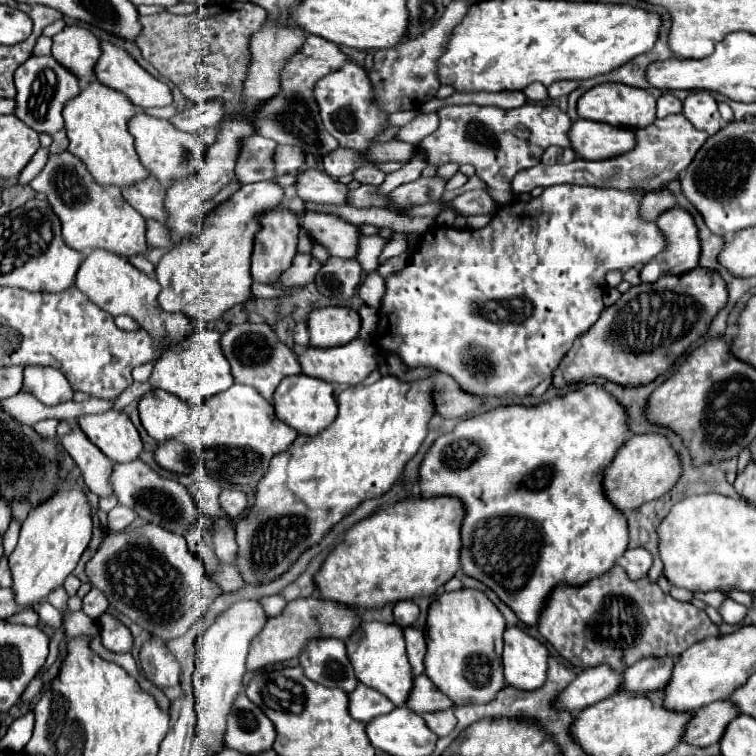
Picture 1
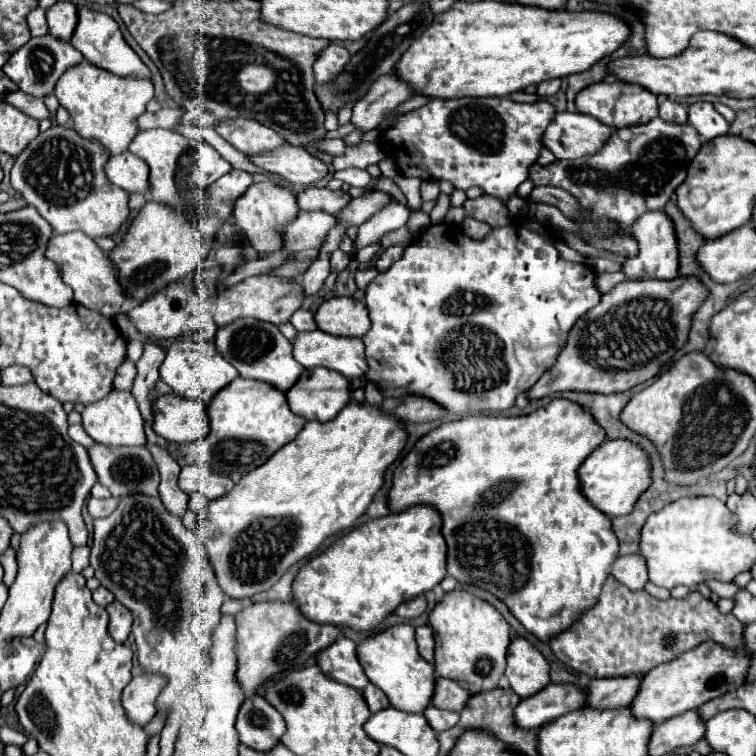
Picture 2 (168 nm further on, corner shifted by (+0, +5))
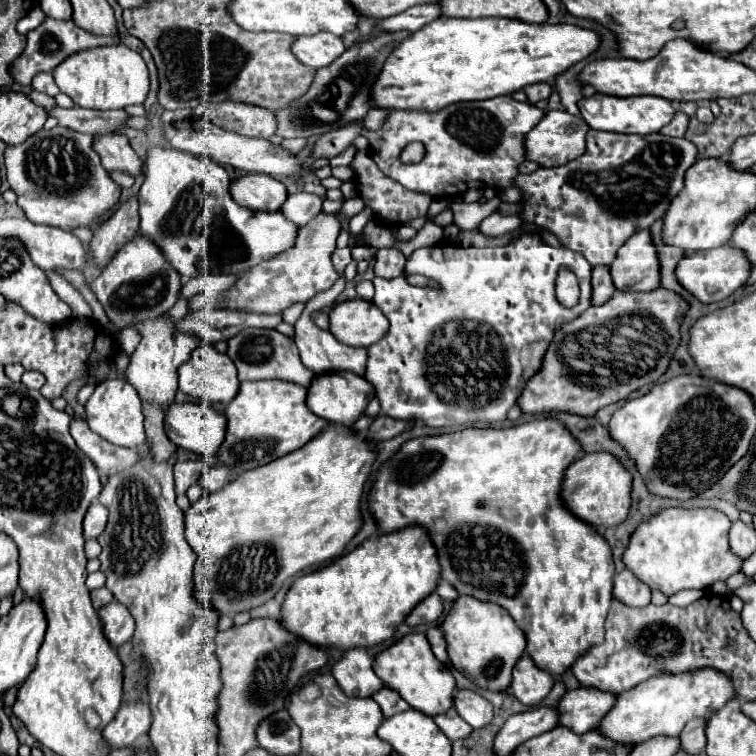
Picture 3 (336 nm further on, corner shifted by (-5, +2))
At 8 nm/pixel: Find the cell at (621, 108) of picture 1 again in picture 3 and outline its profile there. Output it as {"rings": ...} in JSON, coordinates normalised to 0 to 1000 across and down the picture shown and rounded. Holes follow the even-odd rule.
{"rings":[[[786,126],[794,134],[794,147],[788,152],[778,149],[772,144],[772,134],[765,136],[767,149],[772,160],[791,173],[810,173],[810,176],[841,176],[841,179],[860,179],[870,176],[884,160],[892,155],[894,144],[886,134],[878,134],[878,128],[810,128],[810,126]]]}

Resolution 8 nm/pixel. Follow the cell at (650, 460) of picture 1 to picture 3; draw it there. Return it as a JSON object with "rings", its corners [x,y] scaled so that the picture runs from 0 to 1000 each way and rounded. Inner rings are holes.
{"rings":[[[778,599],[762,607],[743,634],[741,660],[767,689],[786,697],[812,697],[825,689],[833,671],[833,626],[807,599]]]}

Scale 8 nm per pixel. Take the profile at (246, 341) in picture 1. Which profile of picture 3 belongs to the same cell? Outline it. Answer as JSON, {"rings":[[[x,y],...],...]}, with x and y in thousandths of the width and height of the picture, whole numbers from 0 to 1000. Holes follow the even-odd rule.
{"rings":[[[323,435],[302,451],[302,472],[310,478],[317,504],[373,501],[407,512],[415,499],[415,493],[399,483],[389,448],[368,440],[365,435]]]}

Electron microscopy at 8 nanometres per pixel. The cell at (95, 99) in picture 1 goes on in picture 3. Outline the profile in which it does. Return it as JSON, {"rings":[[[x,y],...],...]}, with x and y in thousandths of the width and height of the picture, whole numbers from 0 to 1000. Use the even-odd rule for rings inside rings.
{"rings":[[[164,57],[111,65],[85,78],[69,99],[82,123],[93,126],[101,139],[116,144],[161,144],[167,139],[188,139],[198,118],[190,78]]]}

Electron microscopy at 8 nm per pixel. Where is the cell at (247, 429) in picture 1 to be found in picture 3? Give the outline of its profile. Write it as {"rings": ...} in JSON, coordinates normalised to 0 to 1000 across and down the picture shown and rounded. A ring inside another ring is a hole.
{"rings":[[[368,501],[317,507],[315,522],[296,544],[302,570],[296,589],[288,597],[288,610],[304,615],[312,626],[323,626],[402,591],[437,562],[405,538],[405,520],[405,512]]]}

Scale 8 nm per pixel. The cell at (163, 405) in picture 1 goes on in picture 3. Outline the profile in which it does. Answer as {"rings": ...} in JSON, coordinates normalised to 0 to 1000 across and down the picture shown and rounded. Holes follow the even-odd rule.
{"rings":[[[230,533],[217,554],[220,575],[233,591],[286,604],[299,578],[299,552],[272,533]]]}

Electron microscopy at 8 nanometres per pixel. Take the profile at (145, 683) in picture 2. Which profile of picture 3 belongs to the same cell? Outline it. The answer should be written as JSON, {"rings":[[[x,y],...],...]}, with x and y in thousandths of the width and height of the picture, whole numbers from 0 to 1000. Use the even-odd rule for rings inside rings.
{"rings":[[[175,927],[156,938],[151,954],[140,959],[135,972],[148,991],[175,988],[180,980],[185,980],[185,975],[193,975],[198,956],[201,956],[198,935],[188,927]]]}

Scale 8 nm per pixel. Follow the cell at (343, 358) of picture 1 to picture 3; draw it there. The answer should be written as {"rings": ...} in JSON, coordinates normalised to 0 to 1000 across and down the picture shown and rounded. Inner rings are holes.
{"rings":[[[450,366],[435,384],[421,388],[407,398],[402,411],[399,411],[399,417],[397,417],[397,422],[389,427],[389,454],[397,462],[397,475],[418,496],[437,493],[437,491],[468,491],[471,496],[481,496],[481,491],[484,491],[484,475],[487,475],[487,462],[484,459],[463,459],[463,456],[455,456],[437,438],[426,438],[413,425],[413,414],[442,402],[456,378],[456,368],[452,369]]]}

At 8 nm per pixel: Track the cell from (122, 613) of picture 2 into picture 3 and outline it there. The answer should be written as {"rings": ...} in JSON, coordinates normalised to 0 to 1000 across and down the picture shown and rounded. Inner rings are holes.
{"rings":[[[148,795],[148,798],[138,800],[135,806],[130,806],[130,816],[135,824],[138,840],[143,843],[148,856],[156,856],[156,853],[172,848],[172,843],[177,840],[175,813],[156,795]]]}

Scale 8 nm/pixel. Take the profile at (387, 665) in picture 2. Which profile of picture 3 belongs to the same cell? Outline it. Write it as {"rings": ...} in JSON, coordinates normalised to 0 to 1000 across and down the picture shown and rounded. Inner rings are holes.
{"rings":[[[542,837],[505,861],[495,872],[495,890],[508,901],[511,909],[526,914],[532,925],[542,930],[542,935],[556,938],[569,948],[590,943],[601,933],[603,901],[595,885],[574,869],[561,837]]]}

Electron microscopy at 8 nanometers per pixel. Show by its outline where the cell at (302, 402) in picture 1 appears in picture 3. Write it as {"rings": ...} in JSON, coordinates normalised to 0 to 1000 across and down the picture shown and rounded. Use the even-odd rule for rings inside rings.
{"rings":[[[450,491],[450,493],[429,493],[413,501],[413,509],[407,515],[407,541],[418,546],[421,552],[429,552],[431,557],[439,557],[444,562],[466,565],[471,554],[479,549],[489,528],[495,528],[497,520],[487,504],[471,493]]]}

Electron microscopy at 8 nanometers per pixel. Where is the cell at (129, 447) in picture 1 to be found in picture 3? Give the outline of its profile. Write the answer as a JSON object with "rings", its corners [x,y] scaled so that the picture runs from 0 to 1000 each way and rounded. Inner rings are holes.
{"rings":[[[146,501],[135,504],[122,525],[111,536],[114,541],[114,560],[116,565],[146,583],[148,589],[159,591],[183,591],[190,586],[190,549],[188,549],[188,530],[180,520],[180,515],[167,501]]]}

